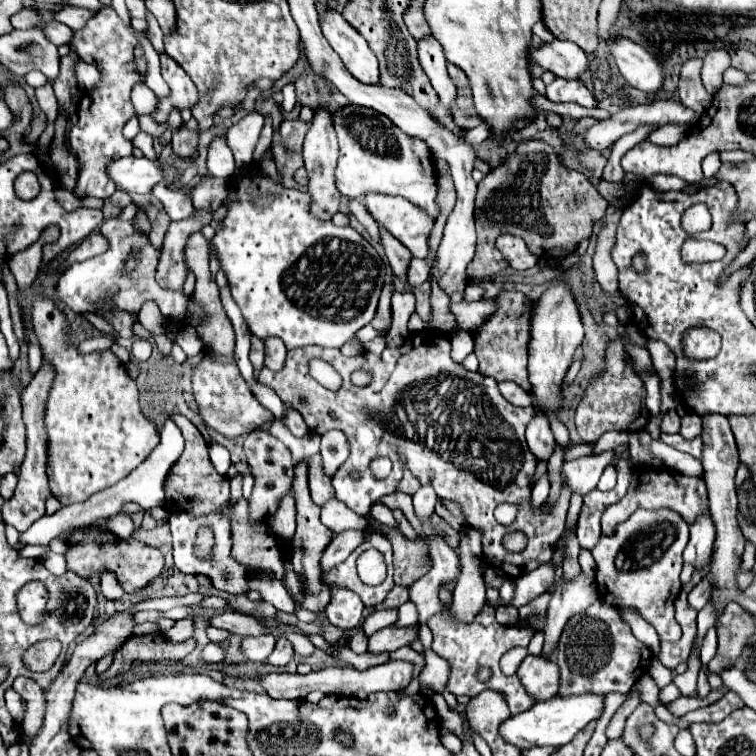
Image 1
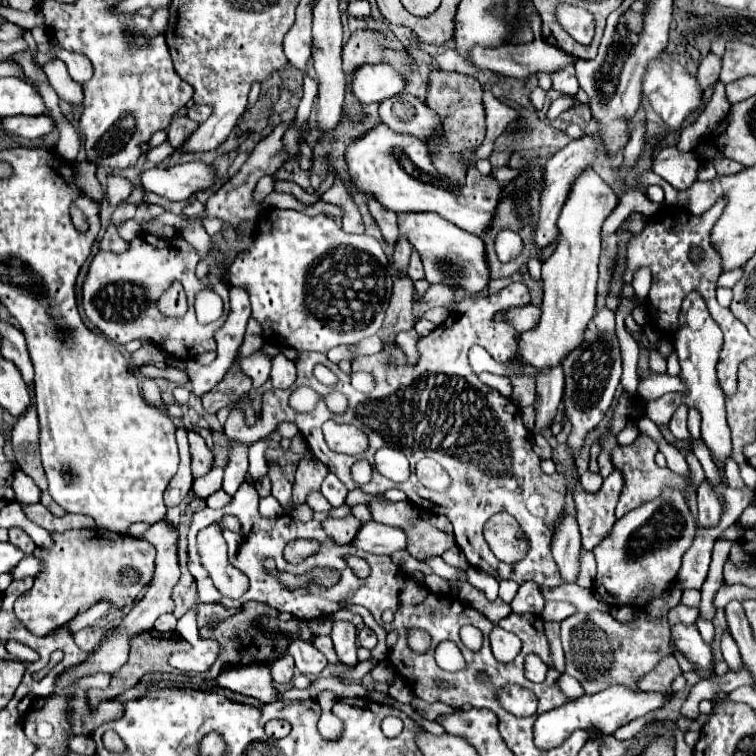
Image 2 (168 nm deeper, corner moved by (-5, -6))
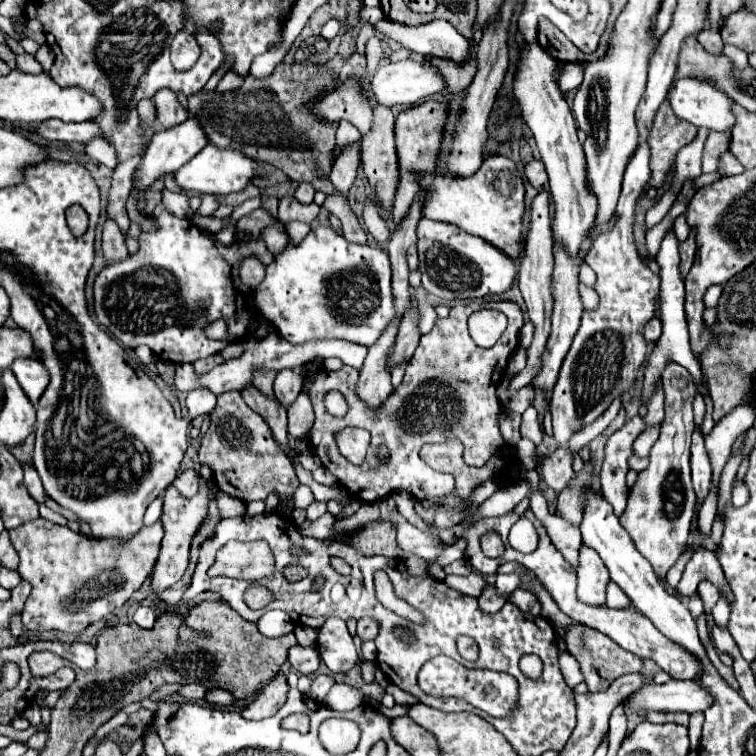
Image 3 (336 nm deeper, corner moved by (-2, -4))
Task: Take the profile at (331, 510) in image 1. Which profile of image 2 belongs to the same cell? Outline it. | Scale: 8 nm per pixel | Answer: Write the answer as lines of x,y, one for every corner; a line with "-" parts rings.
310,493
310,499
306,499
306,503
314,509
314,511
332,511
332,505
328,503
328,499
322,493

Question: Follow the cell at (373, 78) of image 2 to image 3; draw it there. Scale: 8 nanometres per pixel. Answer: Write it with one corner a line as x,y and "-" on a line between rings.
411,59
381,65
371,79
375,103
415,105
425,97
437,95
445,89
441,73
431,63
417,63

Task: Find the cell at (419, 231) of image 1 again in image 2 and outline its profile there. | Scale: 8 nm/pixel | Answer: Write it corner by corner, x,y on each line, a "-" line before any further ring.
398,213
398,229
400,235
404,235
408,243
420,253
428,283
452,279
448,283
454,283
468,293
478,293
488,285
488,267
484,261
484,243
480,237
462,231
434,213

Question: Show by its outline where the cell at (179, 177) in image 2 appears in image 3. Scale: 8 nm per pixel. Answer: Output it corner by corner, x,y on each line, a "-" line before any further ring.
207,145
189,163
185,163
179,169
179,173
175,173
177,183
185,191
195,191
195,193
201,193
201,195
205,195
205,193
213,193
213,195
237,193
237,191
243,191
257,177
265,177
265,171
261,167
257,167
257,163
251,157
243,155
241,151
219,149
215,145

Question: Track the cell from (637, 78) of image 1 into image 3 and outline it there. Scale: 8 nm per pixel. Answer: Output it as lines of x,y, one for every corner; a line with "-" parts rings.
679,79
671,85
667,99
679,119
711,131
735,127
733,103
715,87
697,79

